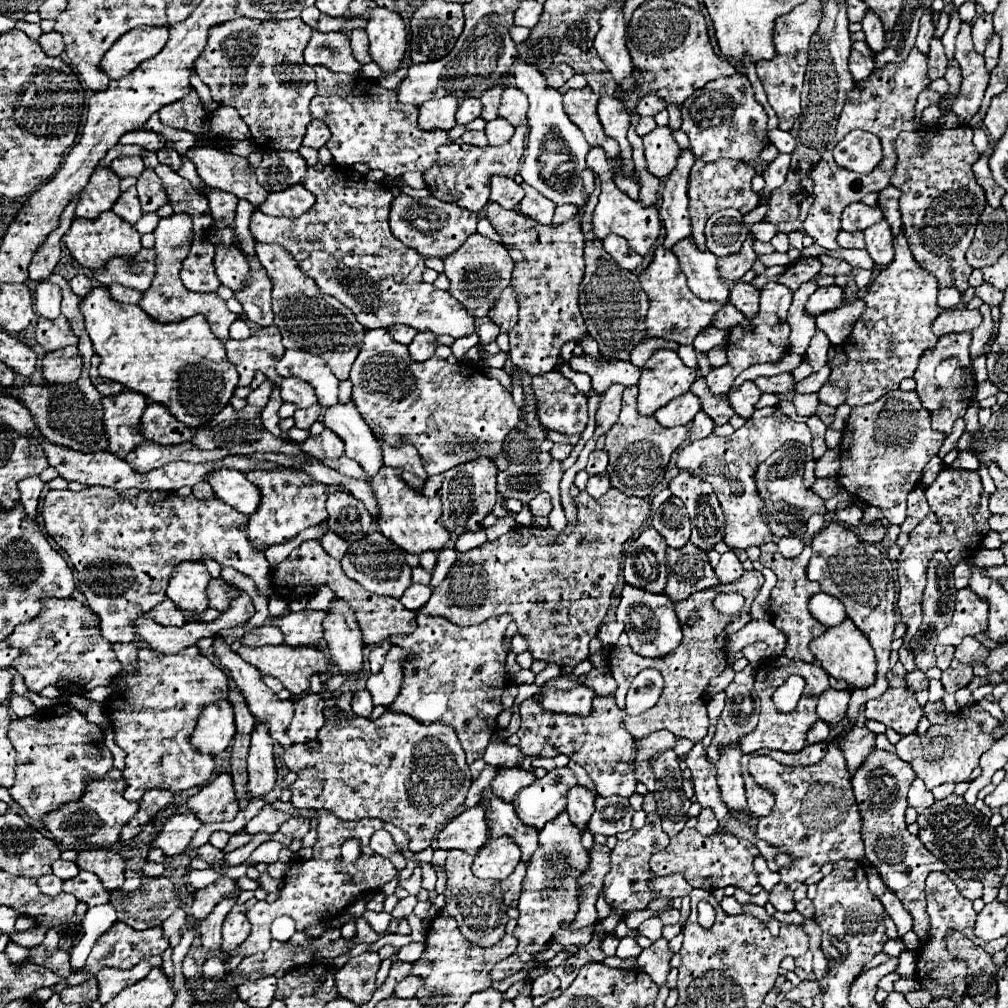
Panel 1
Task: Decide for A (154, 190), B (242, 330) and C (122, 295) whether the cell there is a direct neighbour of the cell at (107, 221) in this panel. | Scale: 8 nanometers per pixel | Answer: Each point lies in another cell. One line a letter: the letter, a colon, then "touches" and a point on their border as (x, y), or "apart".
A: apart
B: apart
C: apart

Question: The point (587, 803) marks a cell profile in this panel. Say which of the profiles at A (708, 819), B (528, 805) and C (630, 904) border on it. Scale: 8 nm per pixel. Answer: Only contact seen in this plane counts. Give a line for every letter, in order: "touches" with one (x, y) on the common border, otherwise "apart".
A: apart
B: touches (566, 796)
C: apart

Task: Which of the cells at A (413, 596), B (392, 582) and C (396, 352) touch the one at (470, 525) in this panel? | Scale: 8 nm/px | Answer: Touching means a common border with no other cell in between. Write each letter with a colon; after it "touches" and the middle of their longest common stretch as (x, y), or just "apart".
A: apart
B: apart
C: touches (461, 464)

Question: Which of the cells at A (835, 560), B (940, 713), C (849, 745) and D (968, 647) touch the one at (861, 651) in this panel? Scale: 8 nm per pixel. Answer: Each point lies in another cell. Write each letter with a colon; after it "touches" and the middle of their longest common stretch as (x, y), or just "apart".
A: touches (871, 647)
B: apart
C: apart
D: apart

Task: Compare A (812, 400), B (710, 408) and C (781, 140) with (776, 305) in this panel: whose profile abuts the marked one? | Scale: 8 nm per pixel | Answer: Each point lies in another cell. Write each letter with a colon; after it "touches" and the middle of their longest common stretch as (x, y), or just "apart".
A: apart
B: touches (711, 391)
C: apart

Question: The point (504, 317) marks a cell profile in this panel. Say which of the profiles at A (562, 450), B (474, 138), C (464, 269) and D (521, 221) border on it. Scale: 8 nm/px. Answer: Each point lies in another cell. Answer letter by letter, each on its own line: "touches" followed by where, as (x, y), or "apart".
A: apart
B: apart
C: touches (497, 298)
D: touches (518, 308)

